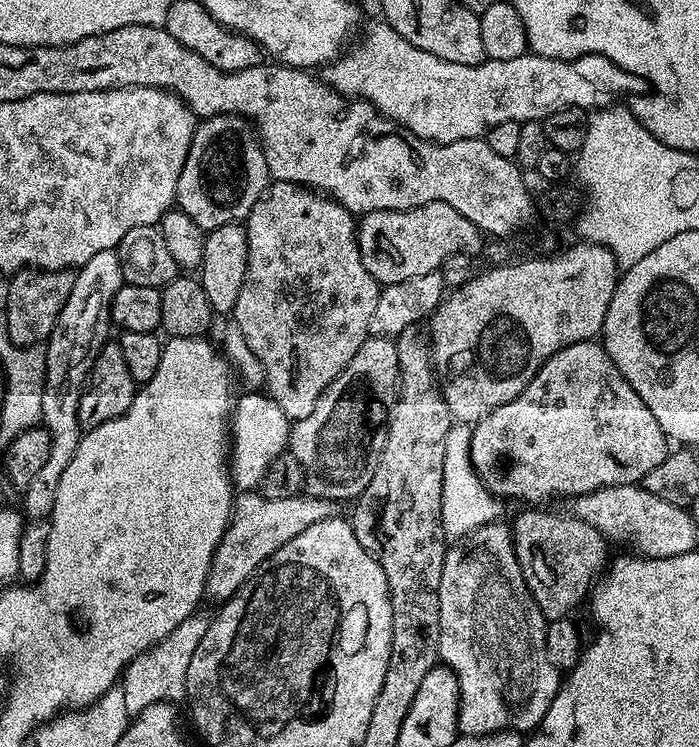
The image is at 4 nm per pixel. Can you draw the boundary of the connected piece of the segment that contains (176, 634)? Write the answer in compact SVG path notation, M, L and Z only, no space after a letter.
M203 614L182 622L175 628L166 640L152 650L139 656L126 667L120 679L120 689L123 692L124 704L130 716L140 715L141 712L163 702L177 702L185 697L186 673L190 659L194 656L198 644L205 637L211 619Z

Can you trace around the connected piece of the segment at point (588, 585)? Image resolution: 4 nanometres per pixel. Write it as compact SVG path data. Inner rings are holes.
M526 508L514 522L511 521L510 527L523 580L544 618L551 622L567 619L568 612L589 597L599 576L605 571L610 555L606 548L607 539L588 522L572 514L558 516L540 510Z

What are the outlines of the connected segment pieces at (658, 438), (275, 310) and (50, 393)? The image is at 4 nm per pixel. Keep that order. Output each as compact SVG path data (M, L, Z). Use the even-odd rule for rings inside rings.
M596 340L560 348L534 374L518 398L498 406L498 410L476 423L470 442L472 465L489 492L505 501L529 500L527 503L532 506L550 499L552 492L577 498L600 488L639 485L646 473L667 458L669 451L670 441L662 426L658 426L658 418L650 414L650 406L638 398L603 343Z
M277 180L260 197L260 201L248 215L246 231L248 233L246 278L242 282L242 290L238 290L238 302L234 302L230 316L231 319L236 319L235 331L242 334L246 346L250 346L250 350L254 350L254 354L262 366L263 387L266 389L267 395L271 396L274 402L282 408L290 421L295 422L313 413L314 406L318 406L318 398L322 398L322 394L332 385L334 378L338 378L338 374L342 374L342 370L346 370L346 366L350 366L354 354L358 354L362 342L368 339L370 318L374 314L374 306L378 306L382 286L373 278L370 270L366 270L366 262L362 262L362 254L356 241L358 224L353 213L346 211L337 200L332 199L331 195L303 188L300 184Z
M102 250L102 254L94 254L90 262L80 265L75 278L70 296L62 306L44 348L46 382L42 394L42 426L50 434L50 458L46 458L46 466L40 468L30 486L22 489L22 512L29 521L51 517L54 498L58 494L58 482L69 475L70 458L74 458L82 435L78 418L80 399L89 383L98 354L109 343L108 328L113 327L112 299L125 283L120 259L113 250Z

